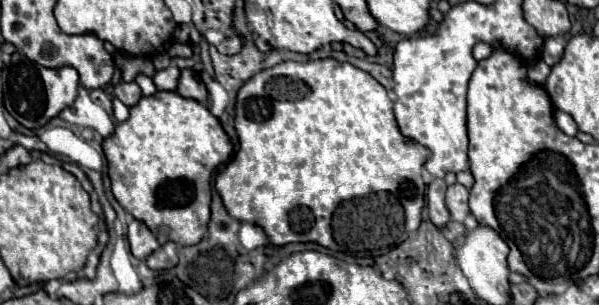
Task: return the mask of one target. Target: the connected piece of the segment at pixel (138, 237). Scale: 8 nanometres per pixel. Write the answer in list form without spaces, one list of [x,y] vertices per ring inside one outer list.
[[[132,220],[128,224],[128,240],[132,256],[138,260],[146,260],[152,252],[156,252],[156,248],[160,248],[154,234],[140,220]]]

